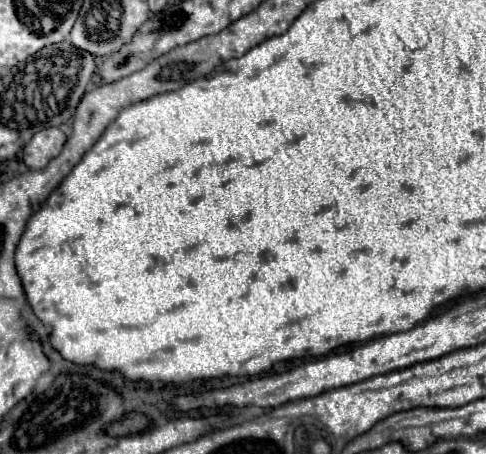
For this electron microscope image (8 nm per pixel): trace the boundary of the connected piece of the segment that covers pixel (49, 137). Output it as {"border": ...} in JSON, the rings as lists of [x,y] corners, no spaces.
{"border":[[[57,127],[43,129],[23,149],[23,161],[29,169],[45,169],[51,159],[55,159],[65,145],[65,133]]]}

